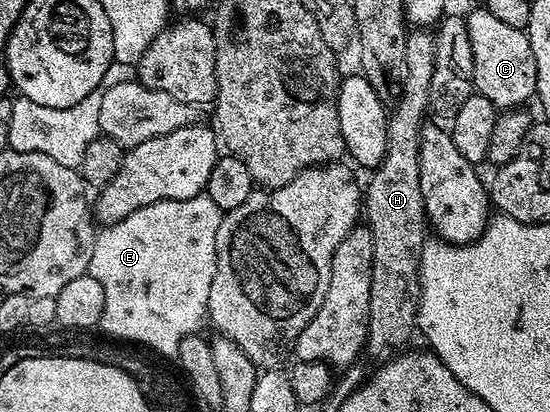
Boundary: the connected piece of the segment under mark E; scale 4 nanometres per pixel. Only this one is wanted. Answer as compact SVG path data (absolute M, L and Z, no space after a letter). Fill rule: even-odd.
M202 192L187 200L163 200L131 212L121 222L114 222L93 239L93 251L89 261L92 278L103 284L103 316L100 329L150 346L157 354L176 355L179 344L188 334L198 333L207 318L207 307L211 296L211 284L217 267L215 236L219 232L222 211L215 200Z

